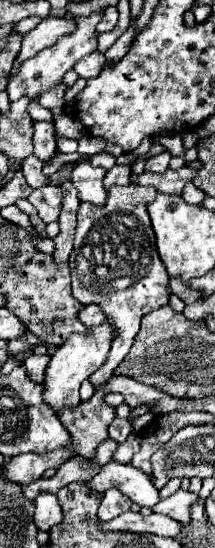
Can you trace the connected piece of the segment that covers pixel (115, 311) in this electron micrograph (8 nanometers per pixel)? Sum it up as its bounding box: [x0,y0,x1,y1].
[69,186,169,388]

